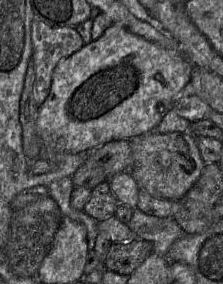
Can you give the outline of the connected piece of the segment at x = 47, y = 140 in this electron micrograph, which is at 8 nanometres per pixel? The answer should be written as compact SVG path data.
M112 24L97 40L60 60L55 67L50 92L38 108L36 128L42 140L39 158L47 159L50 152L86 155L107 142L130 140L153 131L189 83L192 69L193 64L179 52L147 41L120 24Z

